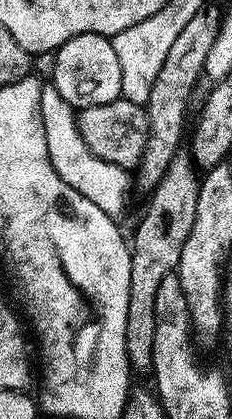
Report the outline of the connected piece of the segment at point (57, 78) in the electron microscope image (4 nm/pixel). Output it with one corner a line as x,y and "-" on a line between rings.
85,34
68,40
53,55
52,89
68,106
81,108
108,104
122,97
122,73
113,41
104,34

